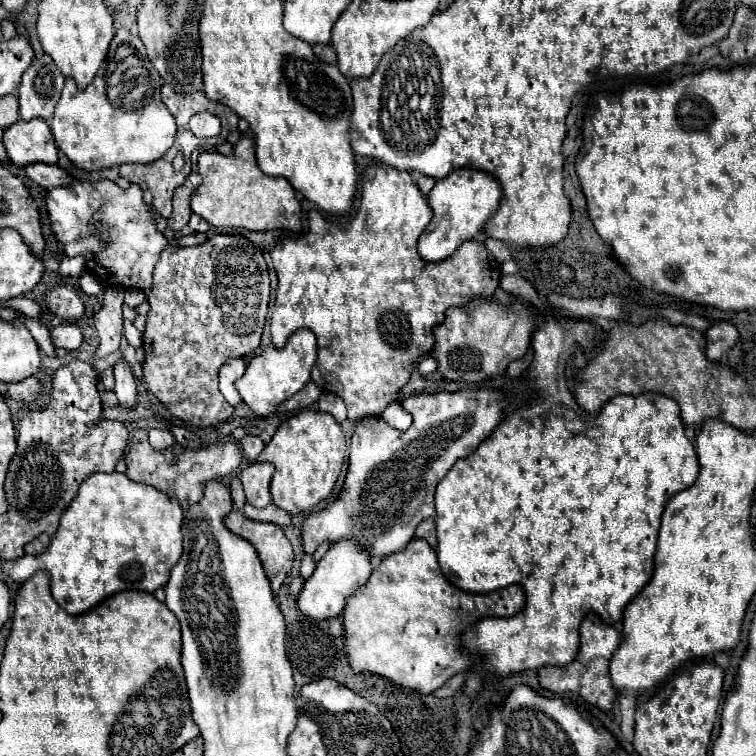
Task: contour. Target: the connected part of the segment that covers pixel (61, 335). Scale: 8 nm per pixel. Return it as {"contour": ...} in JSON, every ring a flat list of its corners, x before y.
{"contour":[[76,323,56,325,56,327,50,329,50,335,52,335,54,345,56,347,64,347,66,351,76,351,82,345,82,341,84,341,82,329]]}

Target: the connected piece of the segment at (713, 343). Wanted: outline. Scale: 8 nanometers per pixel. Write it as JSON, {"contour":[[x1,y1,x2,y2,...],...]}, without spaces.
{"contour":[[726,321,714,323,706,333,706,355,710,361,720,361,724,353,728,353,738,343,738,331,734,325]]}

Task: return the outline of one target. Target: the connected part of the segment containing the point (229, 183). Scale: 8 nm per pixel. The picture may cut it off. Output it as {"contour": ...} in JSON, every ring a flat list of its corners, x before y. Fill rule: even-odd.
{"contour":[[242,137,234,145,234,155,220,155,216,151,202,151,198,157,198,173,202,175,202,185,192,193,192,211,204,217,214,227,240,227,250,231,266,231,266,229,288,229,300,231,300,201,296,199,296,191,282,177,264,175,254,157,254,141,250,137]]}

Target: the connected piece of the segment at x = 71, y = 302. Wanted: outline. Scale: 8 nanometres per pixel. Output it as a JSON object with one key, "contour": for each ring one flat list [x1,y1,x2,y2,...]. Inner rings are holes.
{"contour":[[58,285,46,293,46,307,50,315,64,321,78,321,84,315,80,293,70,285]]}

